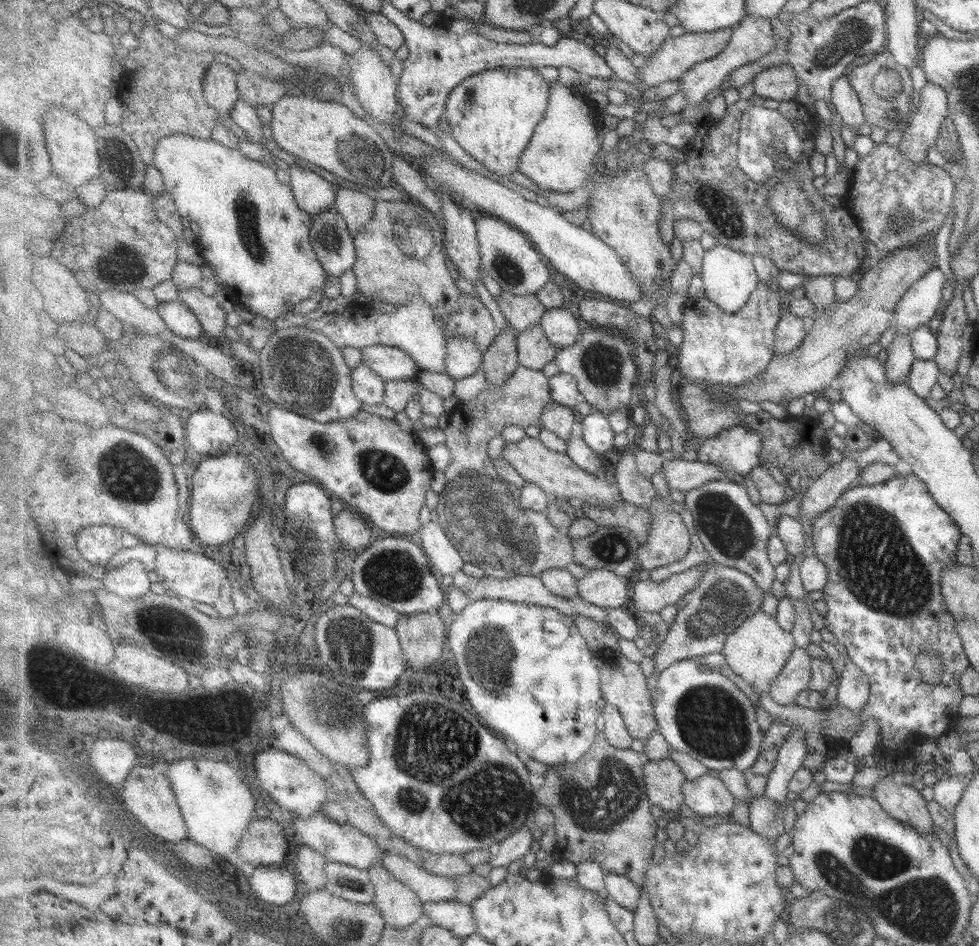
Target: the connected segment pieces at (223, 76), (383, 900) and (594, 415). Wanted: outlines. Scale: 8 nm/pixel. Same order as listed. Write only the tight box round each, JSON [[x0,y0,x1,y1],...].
[[203,60,240,117],[368,864,424,928],[578,409,615,456]]

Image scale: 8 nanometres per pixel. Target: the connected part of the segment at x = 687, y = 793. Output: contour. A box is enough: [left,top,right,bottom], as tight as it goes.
[683,773,736,817]

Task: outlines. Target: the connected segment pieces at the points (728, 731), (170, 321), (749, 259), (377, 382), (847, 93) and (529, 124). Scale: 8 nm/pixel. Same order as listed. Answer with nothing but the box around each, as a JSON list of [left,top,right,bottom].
[[652,658,765,770],[158,300,205,339],[701,242,760,312],[352,364,386,411],[830,74,867,135],[442,68,551,177]]

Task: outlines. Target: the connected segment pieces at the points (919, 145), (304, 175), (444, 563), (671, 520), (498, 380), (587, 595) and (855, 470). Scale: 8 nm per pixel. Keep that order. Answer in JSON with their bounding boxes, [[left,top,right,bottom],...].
[[897,83,948,164],[290,164,338,215],[419,522,466,578],[637,496,691,570],[482,326,520,386],[578,569,629,612],[801,455,860,524]]

